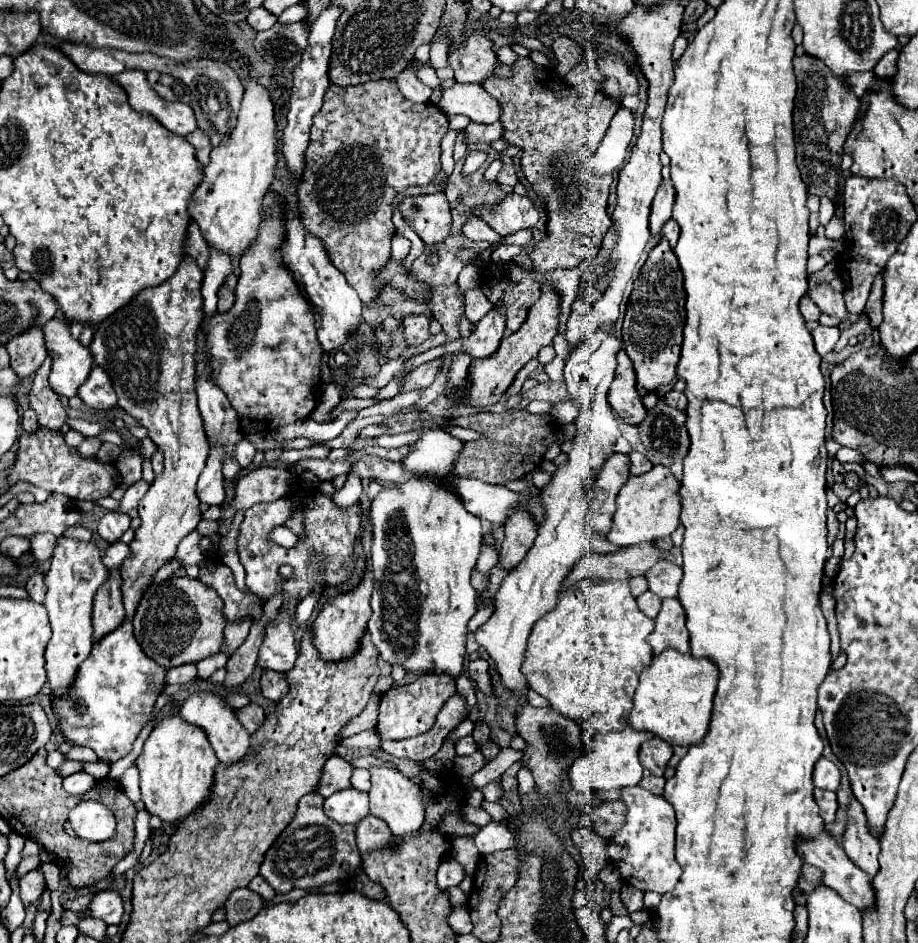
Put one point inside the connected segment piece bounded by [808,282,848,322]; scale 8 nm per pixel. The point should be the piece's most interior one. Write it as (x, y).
(828, 301)

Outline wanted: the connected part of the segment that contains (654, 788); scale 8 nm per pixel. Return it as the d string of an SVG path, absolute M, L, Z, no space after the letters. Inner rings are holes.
M646 776L646 778L642 778L640 782L638 782L638 786L642 786L642 788L646 788L646 790L650 790L650 792L654 792L654 794L662 794L664 792L664 778L656 778L656 776Z

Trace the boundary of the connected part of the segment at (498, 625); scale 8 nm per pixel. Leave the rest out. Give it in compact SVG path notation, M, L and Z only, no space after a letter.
M602 326L598 332L586 336L584 344L578 346L566 360L564 382L572 398L582 406L576 420L578 434L572 452L568 454L568 462L558 468L552 482L542 488L546 520L542 526L538 526L534 546L530 548L528 556L518 564L518 568L504 578L498 594L494 596L492 616L474 632L476 642L496 662L496 670L502 678L504 688L508 688L516 698L526 698L530 690L524 674L520 672L530 630L546 612L554 610L562 582L572 572L574 562L588 552L608 554L620 550L606 538L592 534L586 518L588 484L592 482L592 476L602 468L602 464L610 458L610 446L616 436L620 436L618 418L614 418L612 406L608 404L608 388L614 380L616 354L620 348L622 342L616 338L614 326Z

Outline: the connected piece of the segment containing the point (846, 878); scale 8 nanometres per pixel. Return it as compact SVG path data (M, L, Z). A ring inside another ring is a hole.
M822 832L816 840L800 842L800 844L798 844L798 852L802 854L802 858L804 858L806 864L818 866L818 868L824 872L824 884L826 884L828 888L836 890L846 902L854 904L854 906L860 908L860 910L872 908L872 882L870 882L870 876L864 876L864 872L860 872L860 868L856 868L856 866L848 860L848 856L844 856L842 846L840 846L828 832Z

